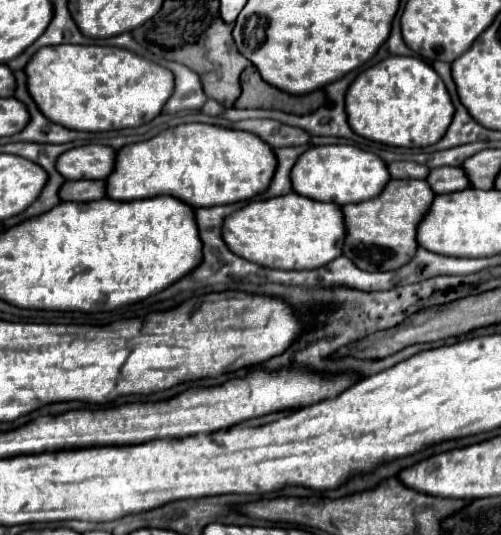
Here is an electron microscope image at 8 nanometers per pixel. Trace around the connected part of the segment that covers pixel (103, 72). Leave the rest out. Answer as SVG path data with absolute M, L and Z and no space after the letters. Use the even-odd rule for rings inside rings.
M48 46L40 48L26 64L26 86L46 118L82 132L108 132L136 128L154 120L170 90L174 76L130 50L112 46Z

